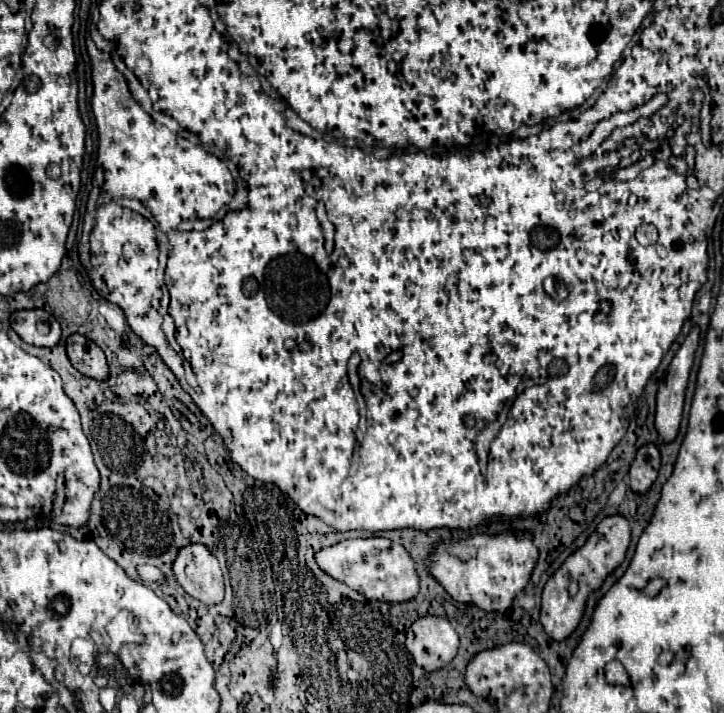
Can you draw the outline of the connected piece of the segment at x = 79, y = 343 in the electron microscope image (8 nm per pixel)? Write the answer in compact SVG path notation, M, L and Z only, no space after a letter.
M73 334L67 340L67 356L71 364L85 376L95 380L109 378L109 364L103 350L81 334Z

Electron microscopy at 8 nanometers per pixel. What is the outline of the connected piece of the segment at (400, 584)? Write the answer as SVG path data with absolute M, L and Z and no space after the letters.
M357 538L343 540L329 548L323 548L315 554L315 560L323 572L333 576L339 582L345 582L349 588L357 590L365 598L379 602L409 602L419 592L419 576L415 572L415 560L411 554L397 542L389 538Z

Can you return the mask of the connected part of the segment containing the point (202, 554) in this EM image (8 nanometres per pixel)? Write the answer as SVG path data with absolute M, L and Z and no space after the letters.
M191 544L181 548L173 564L173 572L185 592L201 600L203 604L213 606L223 600L223 572L217 558L203 544Z

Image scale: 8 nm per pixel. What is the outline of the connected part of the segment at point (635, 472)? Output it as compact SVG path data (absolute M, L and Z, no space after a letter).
M645 444L637 450L635 460L631 462L629 468L629 486L633 492L645 494L651 484L657 478L657 470L659 470L659 450L655 444Z

